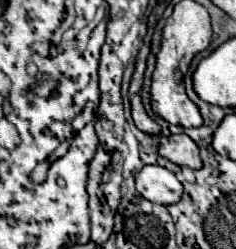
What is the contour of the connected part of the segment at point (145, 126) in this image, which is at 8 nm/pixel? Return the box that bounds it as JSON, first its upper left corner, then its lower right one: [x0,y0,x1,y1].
[129,62,159,134]

